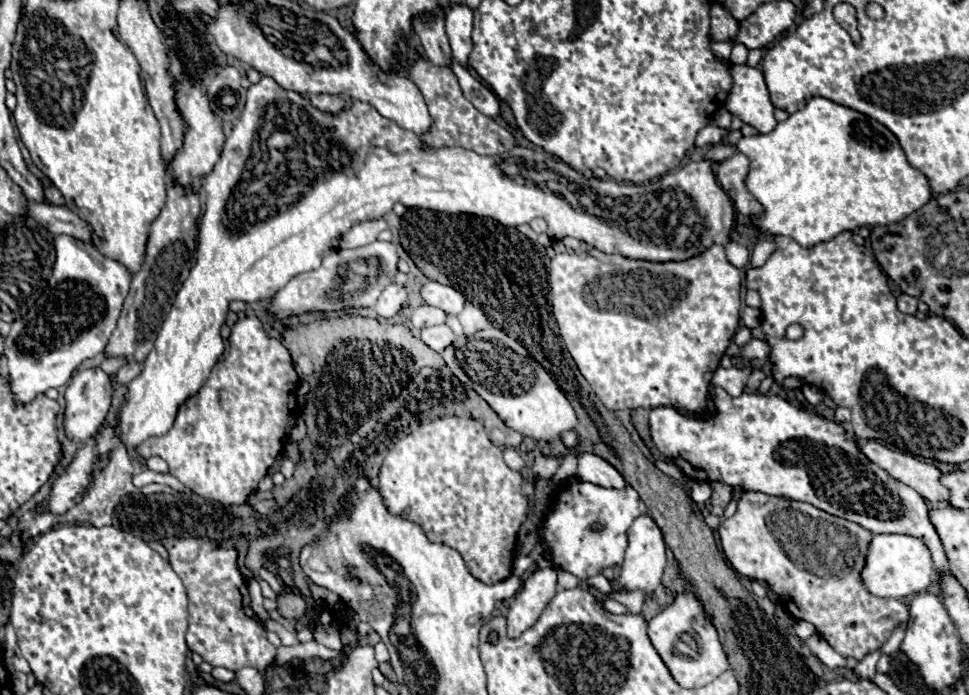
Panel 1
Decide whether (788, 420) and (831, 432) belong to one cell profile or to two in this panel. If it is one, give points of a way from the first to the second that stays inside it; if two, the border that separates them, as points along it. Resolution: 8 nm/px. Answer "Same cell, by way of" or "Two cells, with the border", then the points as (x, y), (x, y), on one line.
Same cell, by way of (830, 434)

